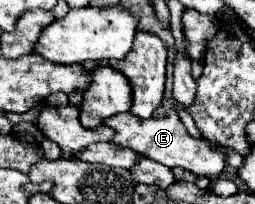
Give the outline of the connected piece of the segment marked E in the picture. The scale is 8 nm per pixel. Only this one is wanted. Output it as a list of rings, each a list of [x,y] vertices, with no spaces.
[[[162,104],[148,120],[136,118],[132,112],[124,112],[124,114],[116,114],[112,118],[108,118],[104,124],[112,126],[116,130],[114,142],[126,148],[132,148],[140,154],[144,154],[150,160],[156,160],[168,168],[186,168],[196,176],[206,176],[206,178],[220,178],[226,170],[226,154],[212,142],[208,142],[206,138],[192,138],[176,108],[172,104]]]

